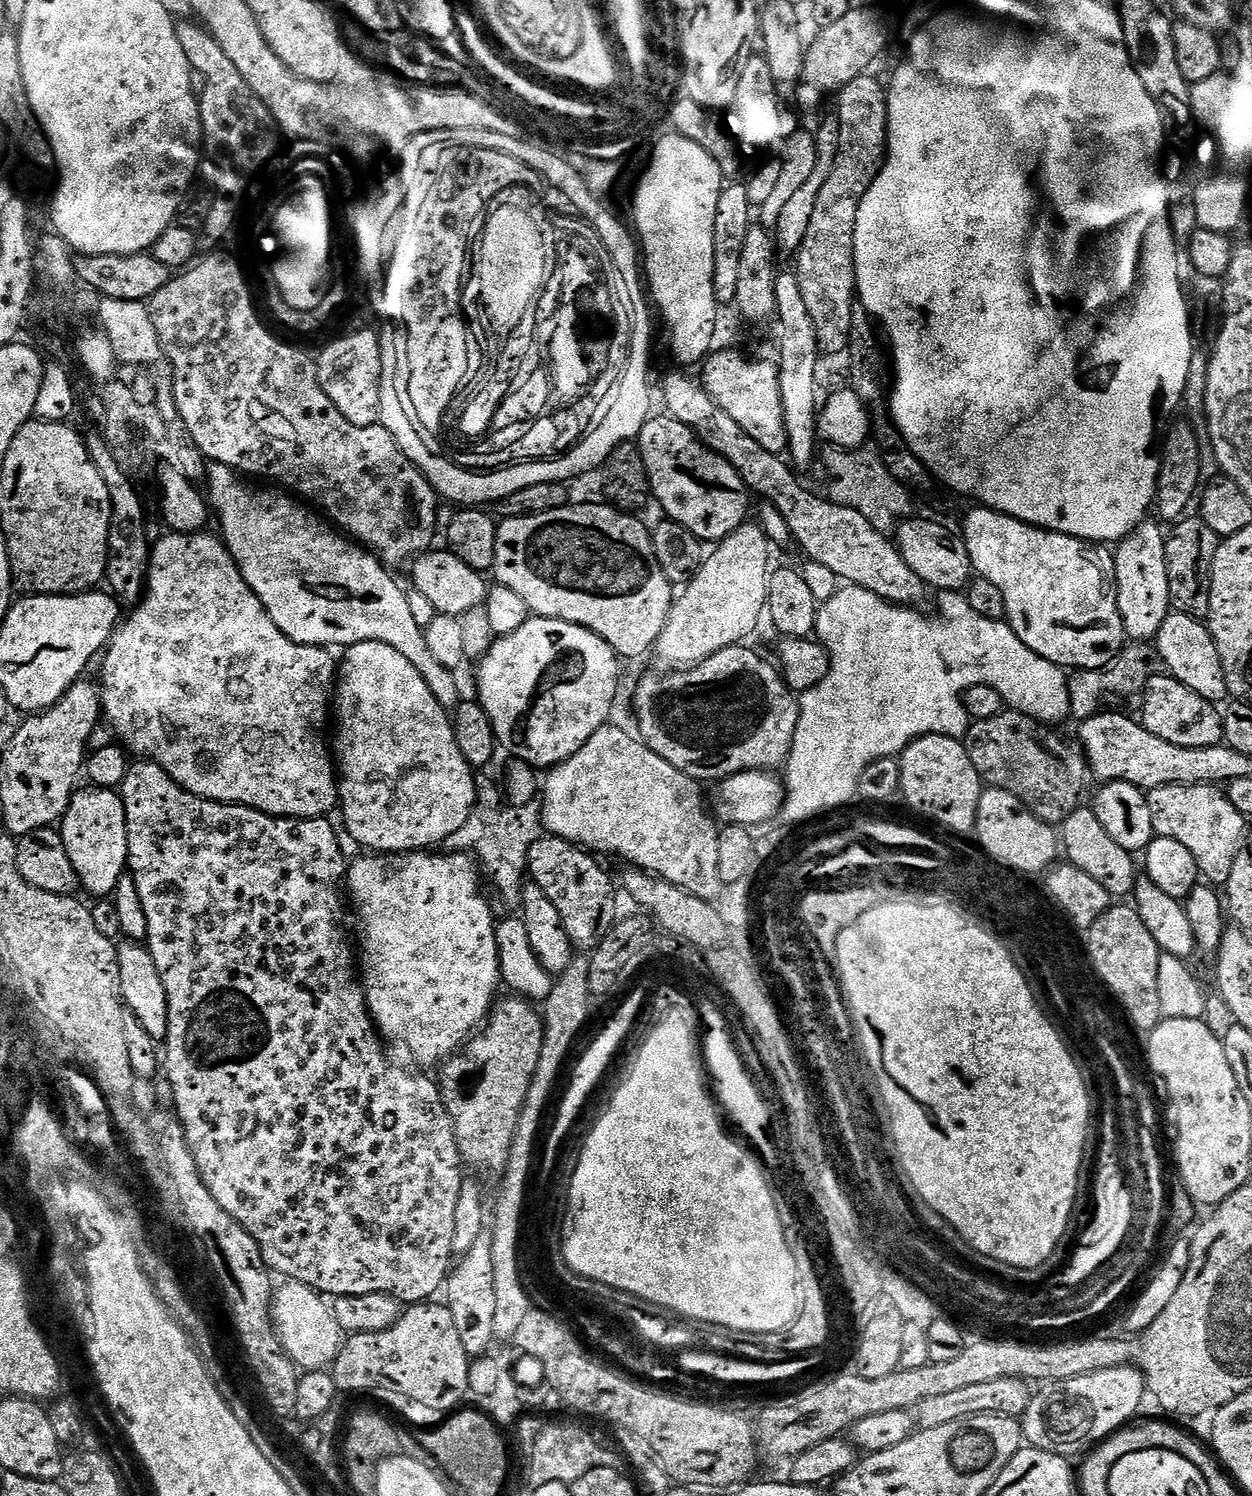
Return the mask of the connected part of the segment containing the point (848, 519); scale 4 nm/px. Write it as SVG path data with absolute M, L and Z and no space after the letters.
M676 370L664 380L664 404L667 415L673 416L682 426L686 426L714 454L726 458L734 470L742 478L749 493L756 492L761 501L775 506L778 514L786 518L786 526L790 530L793 541L805 552L807 559L821 563L832 570L840 582L853 588L865 588L878 598L888 600L892 604L902 604L906 608L919 609L930 595L930 589L910 566L906 566L906 558L902 558L900 549L885 533L874 530L858 510L850 510L846 506L838 506L833 500L823 495L815 496L808 488L800 485L795 476L793 465L783 455L770 453L763 446L758 446L718 402L706 394L703 384L695 375L687 376L687 371Z

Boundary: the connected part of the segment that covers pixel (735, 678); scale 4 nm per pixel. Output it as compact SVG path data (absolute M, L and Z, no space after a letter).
M748 646L718 650L693 668L672 670L669 676L648 676L636 688L636 720L640 723L639 739L654 754L666 758L670 766L682 770L701 782L719 782L739 772L776 770L792 752L794 734L798 730L800 701L789 688L775 663L763 660Z

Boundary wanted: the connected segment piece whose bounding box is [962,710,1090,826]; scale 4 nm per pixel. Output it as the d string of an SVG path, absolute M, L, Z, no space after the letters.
M1005 710L994 718L972 720L962 743L985 785L1014 794L1014 798L1021 800L1044 823L1059 826L1072 811L1081 807L1083 800L1080 799L1090 781L1088 762L1079 753L1070 756L1070 770L1054 762L1034 744L1028 724L1021 712Z

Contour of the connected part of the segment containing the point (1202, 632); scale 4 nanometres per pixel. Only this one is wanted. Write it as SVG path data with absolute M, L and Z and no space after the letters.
M1172 612L1166 622L1162 622L1162 630L1158 630L1154 647L1161 656L1167 675L1182 682L1182 686L1190 686L1194 694L1202 694L1202 698L1213 702L1229 699L1222 658L1218 658L1218 646L1214 646L1214 638L1205 621L1195 620L1194 617L1181 612Z

